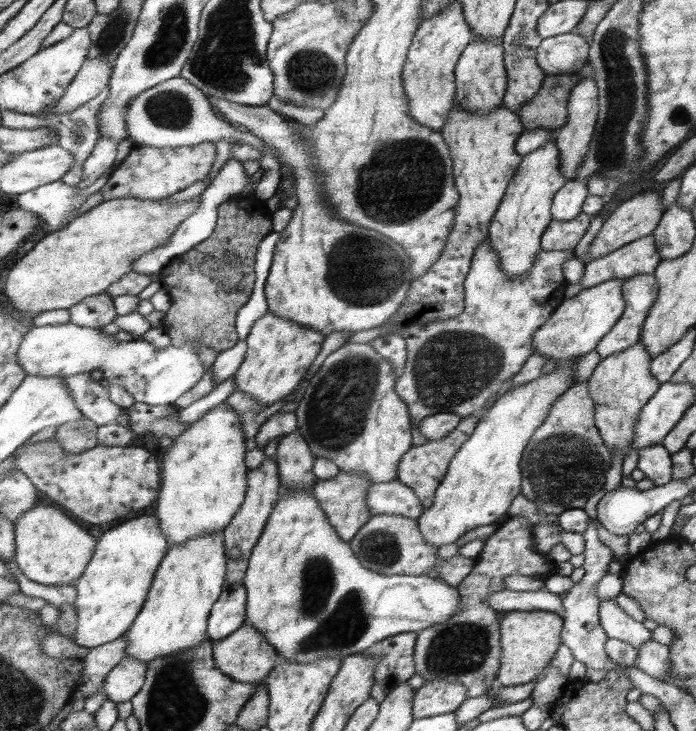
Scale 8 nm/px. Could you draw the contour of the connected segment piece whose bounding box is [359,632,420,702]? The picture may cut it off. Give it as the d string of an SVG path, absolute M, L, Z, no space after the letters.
M404 632L375 644L365 652L359 652L379 660L372 697L384 702L398 685L408 682L417 673L416 647L419 636L419 632Z

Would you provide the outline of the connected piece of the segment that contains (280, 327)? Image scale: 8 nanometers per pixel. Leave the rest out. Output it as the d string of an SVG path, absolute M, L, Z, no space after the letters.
M269 313L260 318L249 339L249 353L236 377L237 390L251 394L265 406L288 398L301 384L323 351L326 335L289 318Z

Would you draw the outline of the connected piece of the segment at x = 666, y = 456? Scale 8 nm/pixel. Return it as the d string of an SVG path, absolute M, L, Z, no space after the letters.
M662 443L639 450L638 468L647 480L652 480L656 489L672 481L671 454Z

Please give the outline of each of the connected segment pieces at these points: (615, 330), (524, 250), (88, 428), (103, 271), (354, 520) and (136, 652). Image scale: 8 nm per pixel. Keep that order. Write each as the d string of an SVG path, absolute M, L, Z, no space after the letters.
M654 274L637 275L623 281L625 309L608 334L597 344L600 358L622 352L640 340L641 328L649 308L657 299L657 281Z
M555 136L542 148L524 156L519 165L520 172L515 172L516 180L512 180L512 184L508 183L508 196L503 196L504 204L500 204L491 224L491 243L500 255L500 268L508 277L524 275L536 263L542 249L543 232L553 219L551 206L554 196L567 183L559 169L559 148L556 147Z
M91 418L63 424L56 437L70 453L81 453L100 445L100 426Z
M129 198L105 201L82 216L77 216L64 230L46 233L10 272L6 292L12 305L21 313L34 318L46 311L71 309L89 296L106 293L112 285L120 283L124 276L135 271L139 258L150 254L155 248L166 246L178 232L179 226L196 214L201 205L199 198L175 205L171 205L169 199Z
M342 470L337 478L332 481L324 481L316 476L316 497L322 503L322 509L328 513L332 525L342 536L344 541L351 543L355 540L355 536L359 531L364 529L364 526L370 522L374 515L372 509L368 505L368 496L370 496L370 488L376 482L372 481L365 472L346 472Z
M223 532L205 534L198 539L172 546L157 572L144 610L132 630L127 632L127 654L144 662L172 656L200 646L211 638L209 624L215 604L229 580L229 561Z

